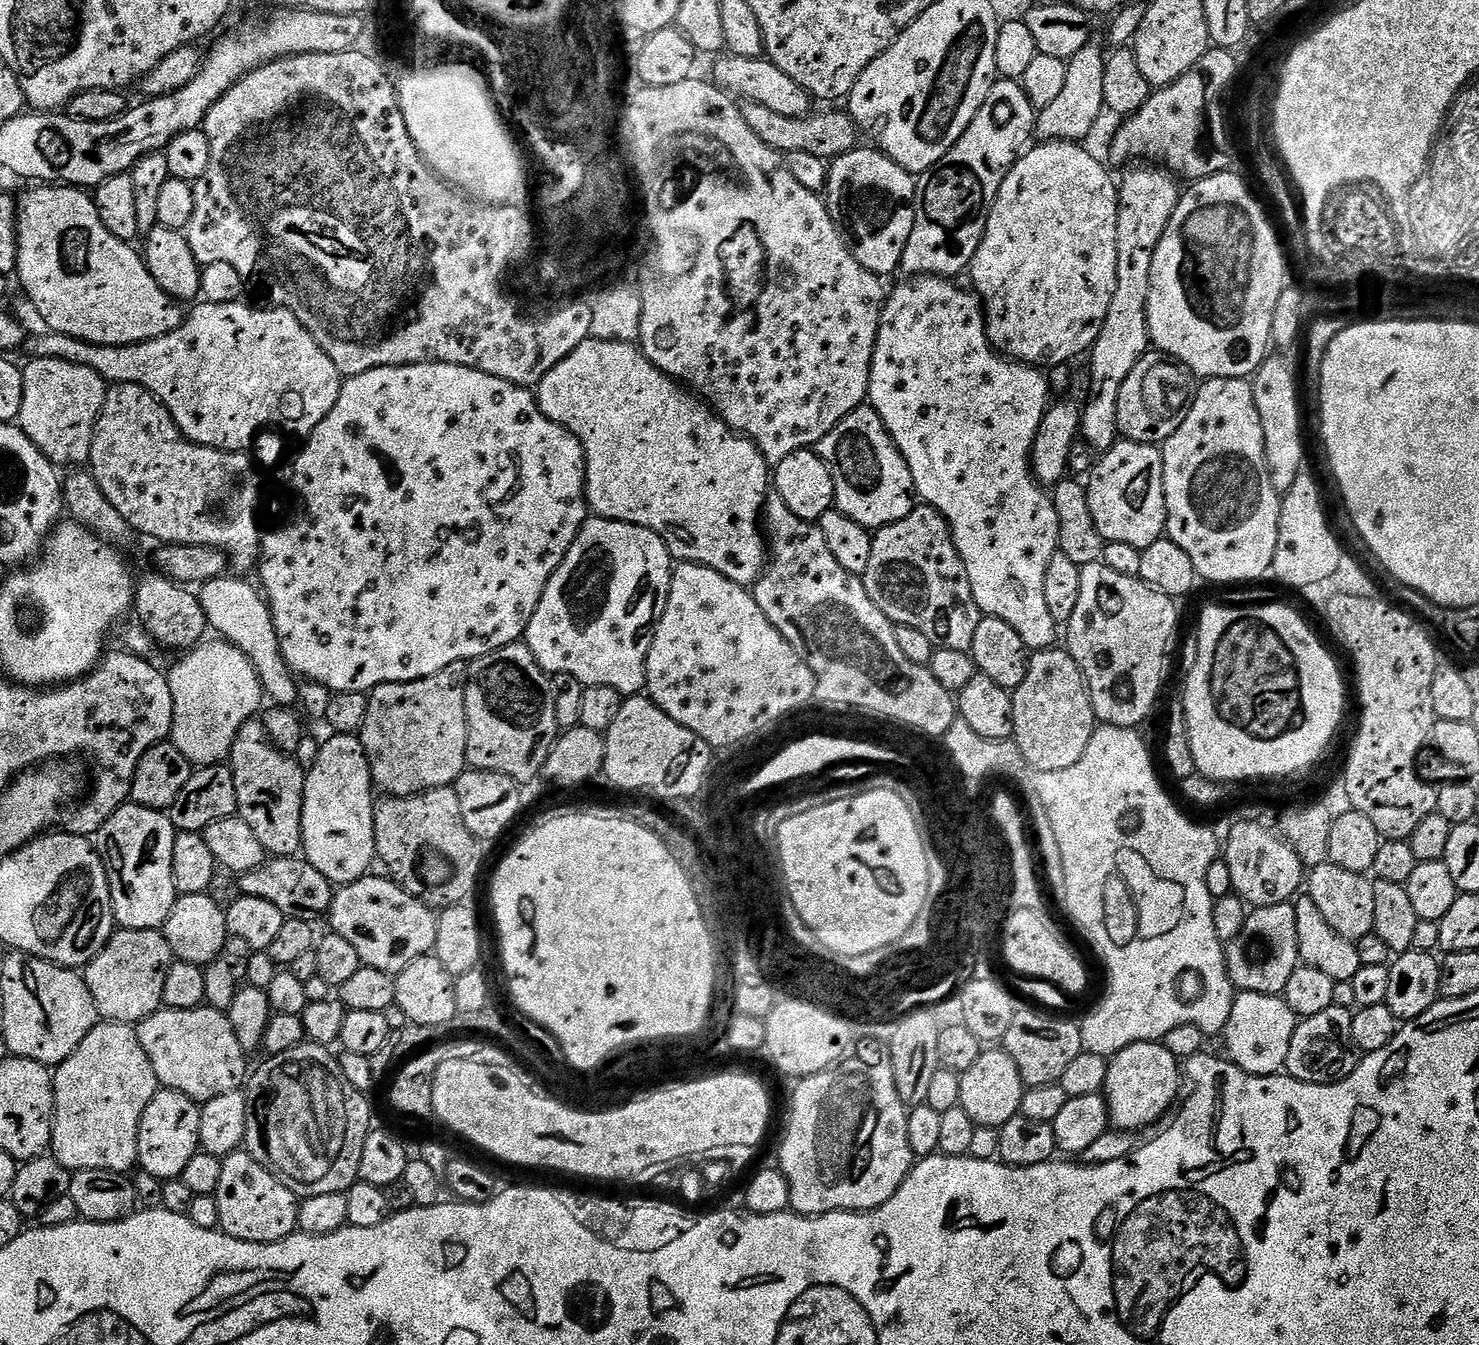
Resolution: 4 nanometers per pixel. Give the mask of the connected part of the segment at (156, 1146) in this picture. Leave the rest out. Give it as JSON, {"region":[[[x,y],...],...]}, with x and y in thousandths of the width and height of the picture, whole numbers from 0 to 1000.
{"region":[[[109,808],[101,816],[101,822],[96,828],[96,834],[93,840],[94,868],[97,871],[104,873],[108,877],[122,877],[124,871],[128,866],[135,852],[135,825],[136,822],[129,818],[120,810]]]}

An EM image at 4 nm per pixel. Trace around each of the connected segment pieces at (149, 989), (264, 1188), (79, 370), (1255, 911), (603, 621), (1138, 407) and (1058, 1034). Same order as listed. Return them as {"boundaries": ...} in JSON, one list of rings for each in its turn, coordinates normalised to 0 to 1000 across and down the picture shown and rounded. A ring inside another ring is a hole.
{"boundaries":[[[[81,690],[76,692],[70,706],[60,715],[59,720],[56,720],[55,725],[61,736],[61,742],[64,742],[64,748],[71,759],[92,763],[95,758],[109,750],[111,746],[110,733],[112,733],[112,724],[117,716],[118,712],[110,692],[105,690],[101,691]]],[[[166,855],[157,857],[151,860],[149,876],[145,887],[148,912],[154,919],[166,923],[182,925],[198,918],[201,915],[200,899],[201,890],[193,885]]],[[[20,267],[16,271],[16,295],[14,302],[12,317],[39,346],[59,346],[65,312],[70,301],[72,284],[58,272],[41,268]]],[[[870,671],[847,675],[837,697],[830,700],[828,714],[834,735],[859,741],[868,738],[872,724],[880,717],[876,674]]],[[[404,383],[396,387],[385,409],[383,409],[383,415],[369,433],[366,448],[357,463],[356,478],[365,496],[371,501],[388,501],[396,510],[412,510],[423,519],[433,517],[437,512],[437,492],[444,463],[450,454],[455,422],[456,414],[442,394]]],[[[777,260],[764,275],[759,290],[756,290],[756,320],[758,325],[773,330],[786,331],[802,314],[806,297],[809,295],[809,280],[801,271],[787,262]]],[[[692,749],[686,754],[686,761],[683,766],[680,766],[677,779],[683,784],[683,787],[686,787],[686,793],[688,793],[693,809],[715,806],[723,790],[733,781],[730,762],[727,758],[719,758],[717,755],[708,755],[706,752]]]]}

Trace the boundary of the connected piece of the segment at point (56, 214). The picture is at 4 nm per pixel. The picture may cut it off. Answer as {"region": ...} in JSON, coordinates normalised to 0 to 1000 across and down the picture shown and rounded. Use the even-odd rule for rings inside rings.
{"region":[[[22,138],[16,146],[12,149],[12,163],[11,164],[11,201],[10,207],[14,207],[14,211],[16,213],[16,217],[19,219],[20,225],[24,228],[26,234],[30,237],[30,244],[39,247],[39,248],[45,248],[51,253],[57,253],[59,256],[71,256],[72,257],[85,257],[86,256],[95,256],[99,253],[104,251],[110,251],[110,248],[112,248],[115,245],[121,244],[123,240],[122,227],[116,221],[113,220],[110,216],[110,213],[107,213],[107,210],[104,210],[104,207],[101,204],[101,201],[98,198],[95,188],[89,185],[89,181],[77,177],[77,174],[74,174],[74,171],[72,171],[72,168],[69,165],[66,156],[65,155],[65,149],[59,142],[50,140],[48,138]]]}

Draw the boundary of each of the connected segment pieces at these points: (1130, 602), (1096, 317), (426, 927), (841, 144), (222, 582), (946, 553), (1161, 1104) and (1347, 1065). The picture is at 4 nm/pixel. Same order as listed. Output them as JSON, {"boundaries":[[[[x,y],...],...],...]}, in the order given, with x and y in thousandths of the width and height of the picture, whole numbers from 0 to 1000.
{"boundaries":[[[[746,419],[734,419],[732,422],[732,439],[729,444],[729,451],[726,453],[726,457],[722,460],[721,469],[722,469],[722,479],[721,484],[726,489],[726,492],[733,500],[733,508],[736,510],[736,515],[740,525],[740,531],[744,538],[750,538],[757,541],[771,541],[771,538],[779,529],[779,526],[782,523],[782,520],[784,517],[784,514],[787,512],[787,508],[790,506],[790,496],[792,494],[792,487],[795,485],[795,472],[798,470],[798,455],[795,453],[796,447],[793,444],[786,442],[782,437],[778,436],[770,430],[761,430],[759,427],[751,424],[751,421]]],[[[709,104],[696,109],[690,115],[687,122],[680,129],[677,138],[668,157],[667,174],[661,183],[656,197],[657,213],[659,219],[663,221],[665,230],[665,242],[668,246],[668,254],[677,265],[686,268],[690,271],[698,272],[705,271],[705,268],[709,268],[709,271],[719,272],[727,265],[732,265],[738,259],[738,255],[742,251],[745,245],[745,239],[748,239],[748,230],[751,230],[751,225],[753,222],[753,213],[756,210],[756,156],[757,146],[756,137],[752,131],[735,113],[730,106],[723,104]]],[[[246,651],[242,656],[227,661],[221,686],[239,706],[242,706],[244,717],[263,724],[270,723],[280,712],[290,710],[295,704],[295,679],[283,667],[277,665],[267,654]]],[[[503,76],[500,78],[500,85],[504,94],[518,106],[525,113],[532,114],[533,113],[544,113],[550,114],[550,117],[556,117],[563,120],[565,117],[577,112],[580,109],[580,96],[573,83],[568,83],[552,83],[542,88],[540,86],[525,86],[518,79]]],[[[152,427],[148,431],[141,431],[135,438],[135,450],[141,460],[141,466],[147,474],[158,479],[172,495],[179,518],[187,525],[197,525],[201,523],[201,506],[195,493],[191,489],[188,471],[185,468],[184,454],[181,453],[181,445],[172,433],[167,434],[167,430],[156,431]]],[[[620,376],[615,382],[613,382],[613,385],[610,385],[610,388],[604,388],[598,393],[592,393],[590,402],[591,403],[591,409],[588,412],[588,421],[586,421],[583,429],[586,436],[586,442],[588,442],[588,448],[591,448],[591,451],[594,451],[594,454],[596,454],[596,457],[599,457],[599,459],[602,459],[604,464],[623,468],[623,471],[626,471],[626,474],[629,474],[629,477],[632,479],[634,482],[642,482],[642,483],[657,486],[659,480],[659,471],[661,468],[661,462],[664,460],[664,456],[661,448],[659,448],[659,439],[656,439],[656,430],[653,427],[653,421],[650,421],[650,415],[645,406],[644,395],[641,393],[640,385],[637,385],[637,382],[634,382],[634,379],[627,376]]],[[[769,775],[751,786],[745,813],[749,819],[751,838],[770,842],[771,839],[783,835],[790,826],[793,826],[792,820],[798,812],[798,800],[799,803],[799,789],[795,788],[794,784],[791,784],[791,781],[788,781],[784,775]]],[[[903,748],[881,756],[875,766],[875,772],[872,772],[872,784],[870,784],[868,790],[870,799],[884,806],[903,806],[915,799],[921,785],[914,771],[914,757],[912,750]]]]}

